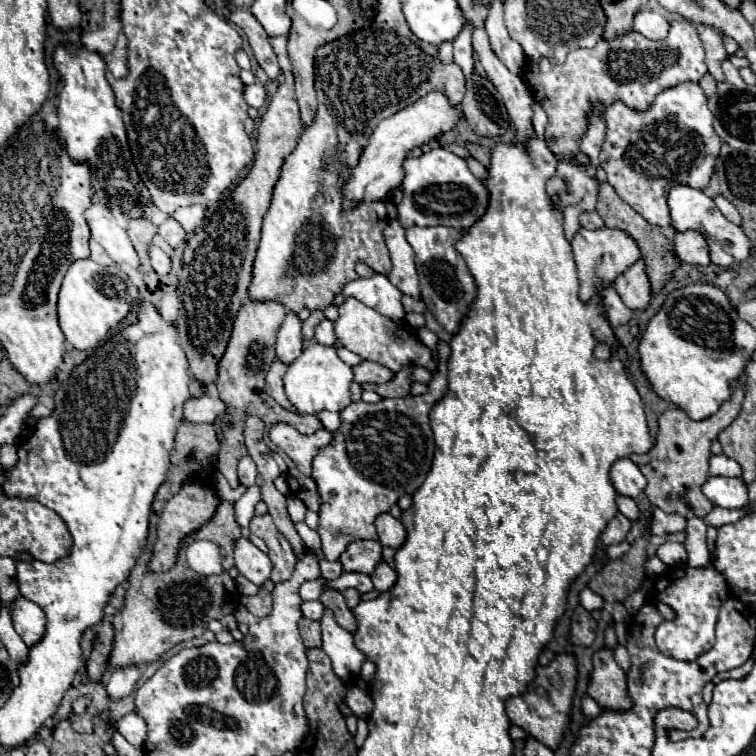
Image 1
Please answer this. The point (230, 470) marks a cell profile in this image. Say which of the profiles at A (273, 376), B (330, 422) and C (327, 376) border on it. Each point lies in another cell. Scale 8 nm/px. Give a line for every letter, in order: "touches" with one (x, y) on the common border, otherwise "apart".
A: touches (268, 393)
B: touches (320, 421)
C: touches (305, 414)

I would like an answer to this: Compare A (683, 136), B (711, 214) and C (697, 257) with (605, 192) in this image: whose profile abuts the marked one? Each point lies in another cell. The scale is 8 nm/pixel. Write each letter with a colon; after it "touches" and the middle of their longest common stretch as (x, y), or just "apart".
A: touches (632, 207)
B: touches (674, 228)
C: touches (672, 248)

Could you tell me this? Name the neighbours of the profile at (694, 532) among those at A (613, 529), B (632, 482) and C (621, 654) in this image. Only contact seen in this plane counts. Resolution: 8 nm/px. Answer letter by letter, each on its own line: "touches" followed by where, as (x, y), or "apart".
A: apart
B: apart
C: apart

